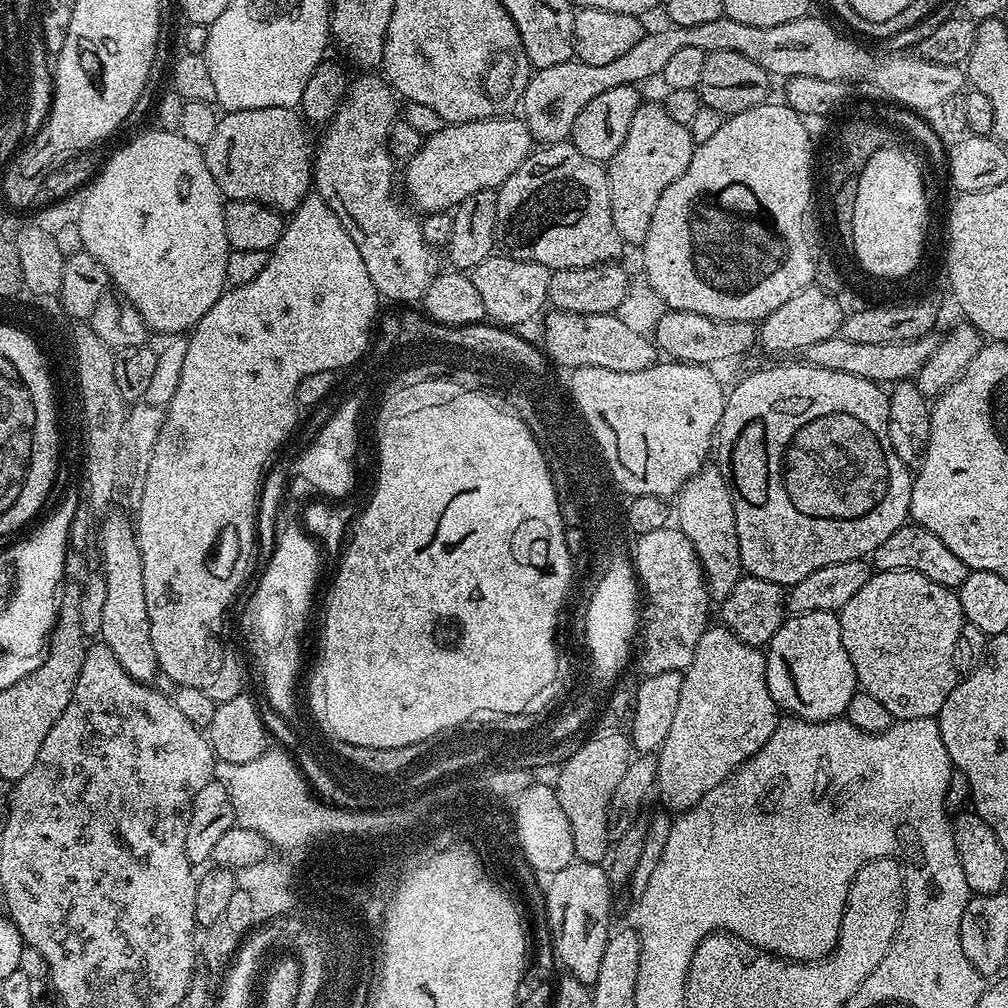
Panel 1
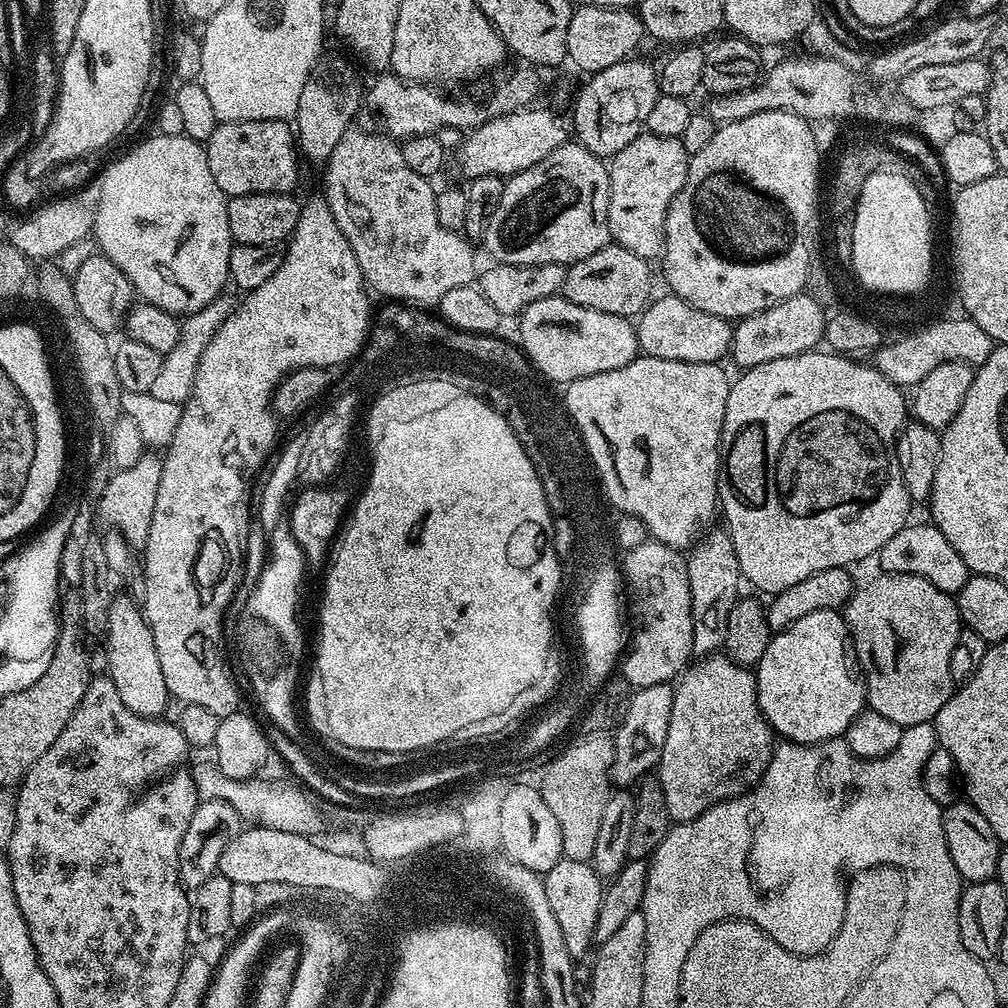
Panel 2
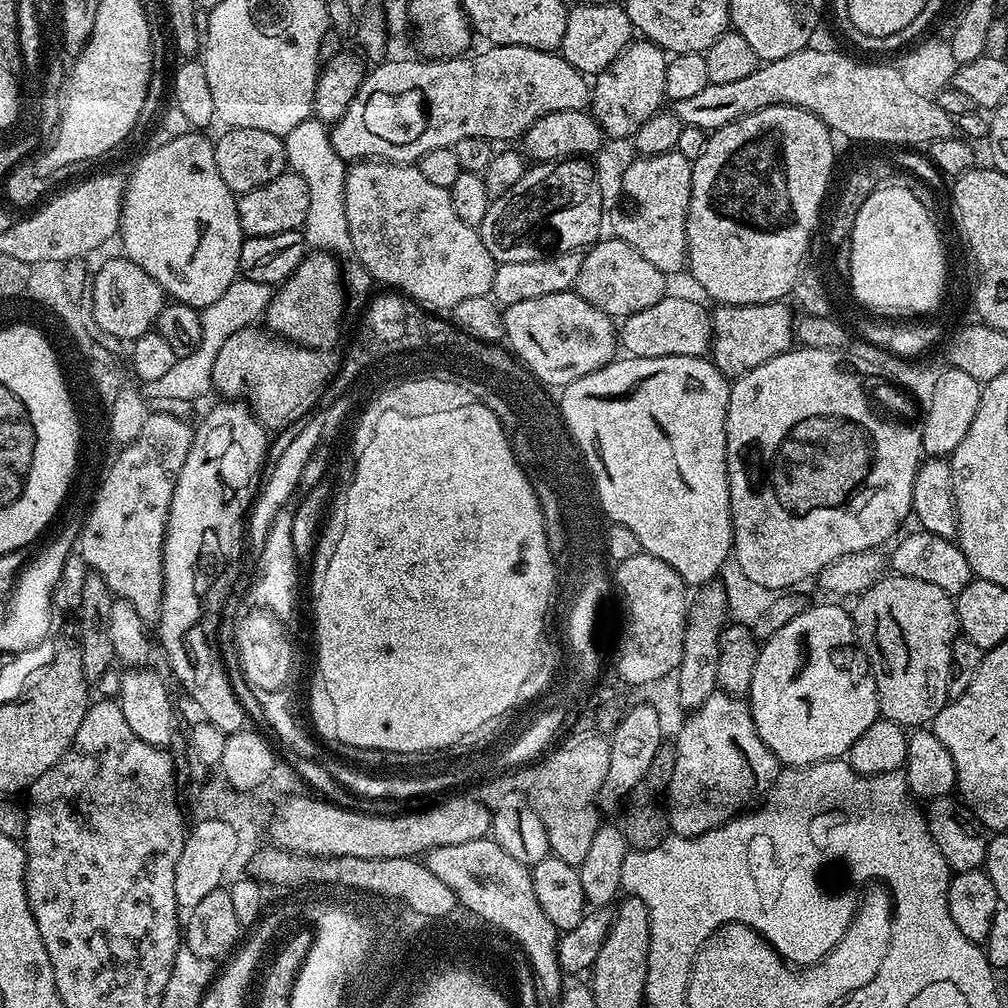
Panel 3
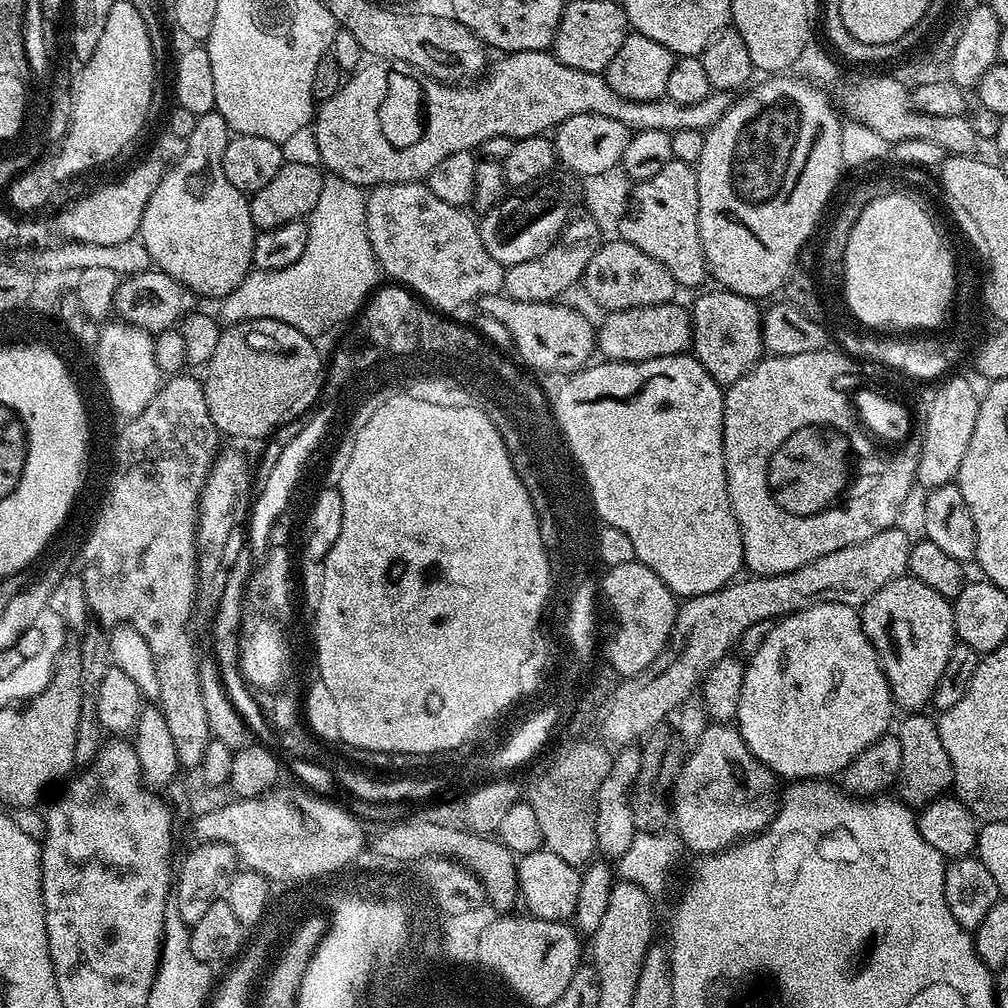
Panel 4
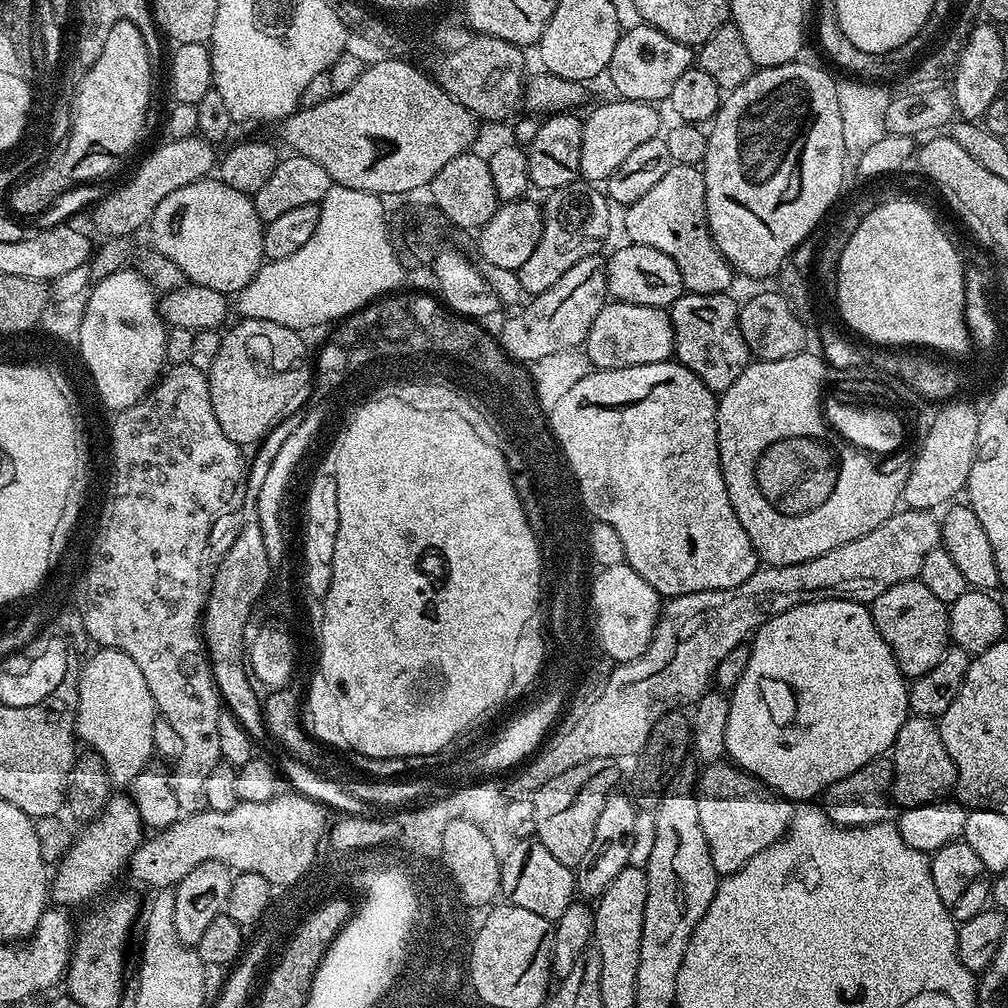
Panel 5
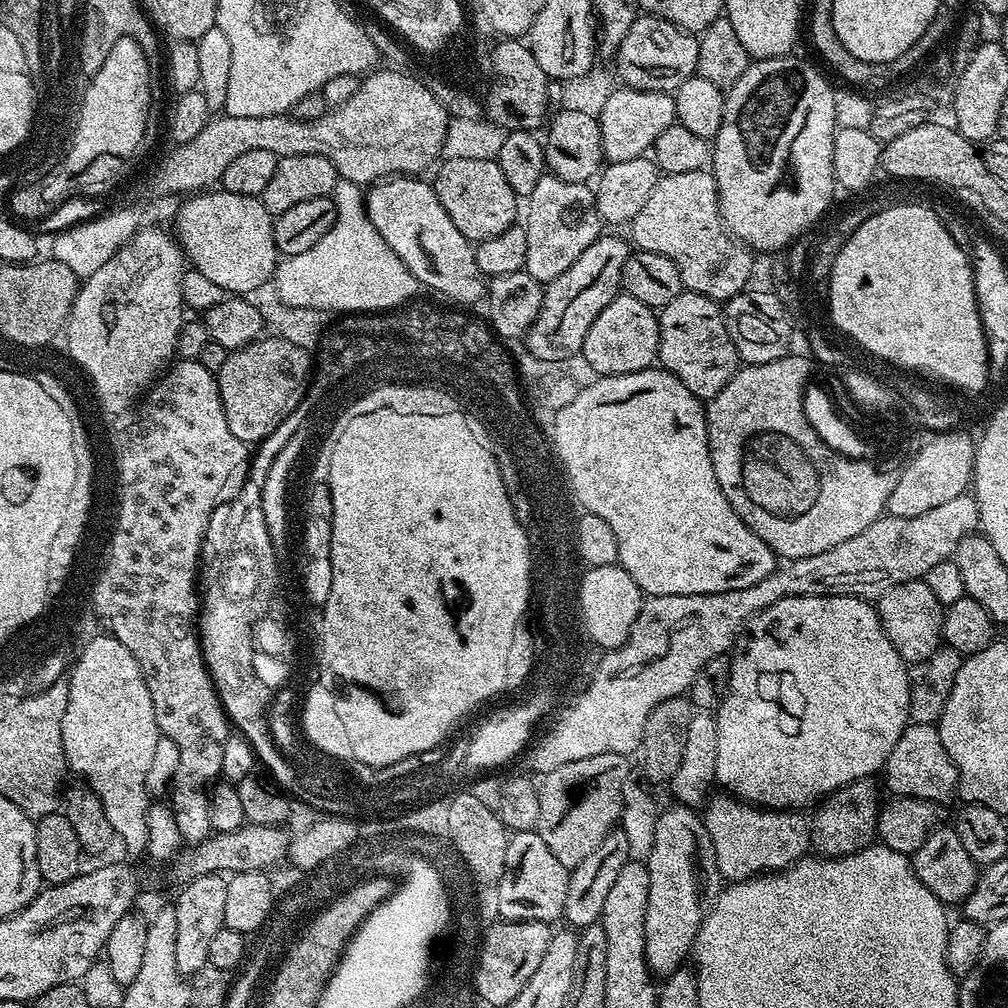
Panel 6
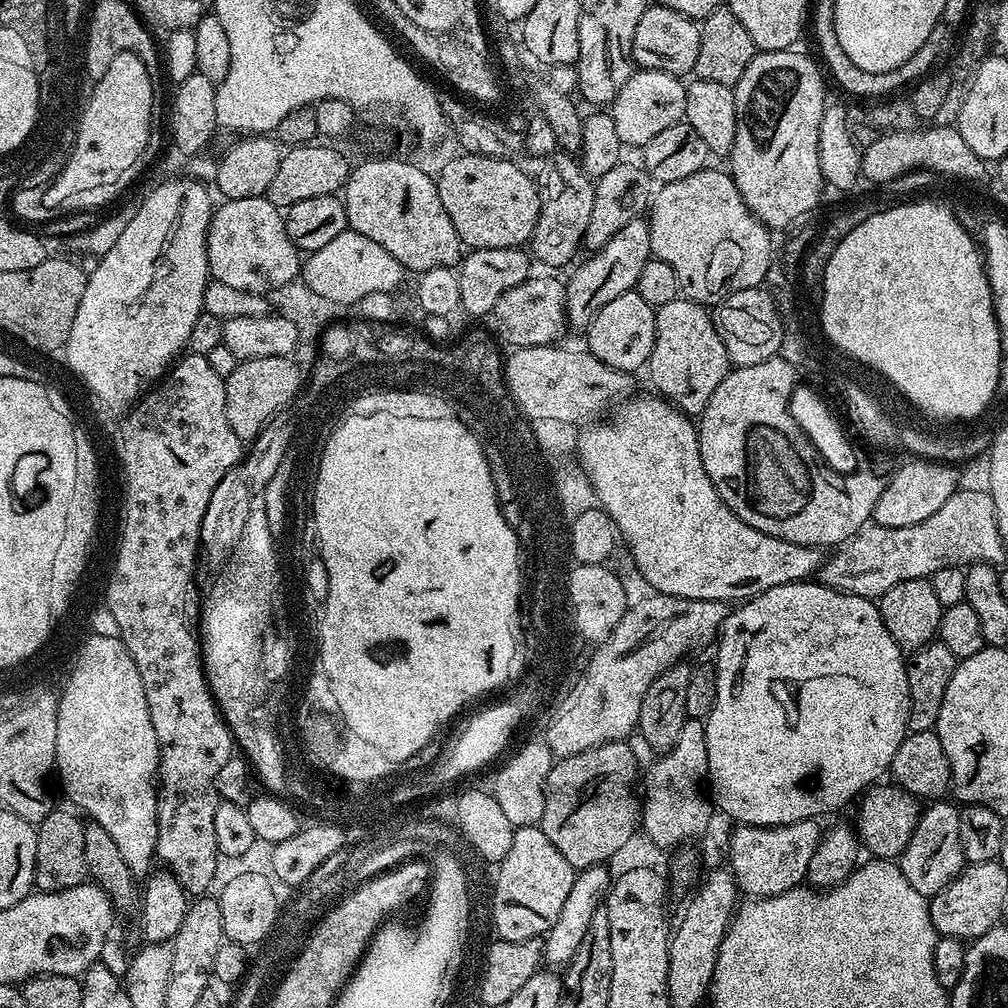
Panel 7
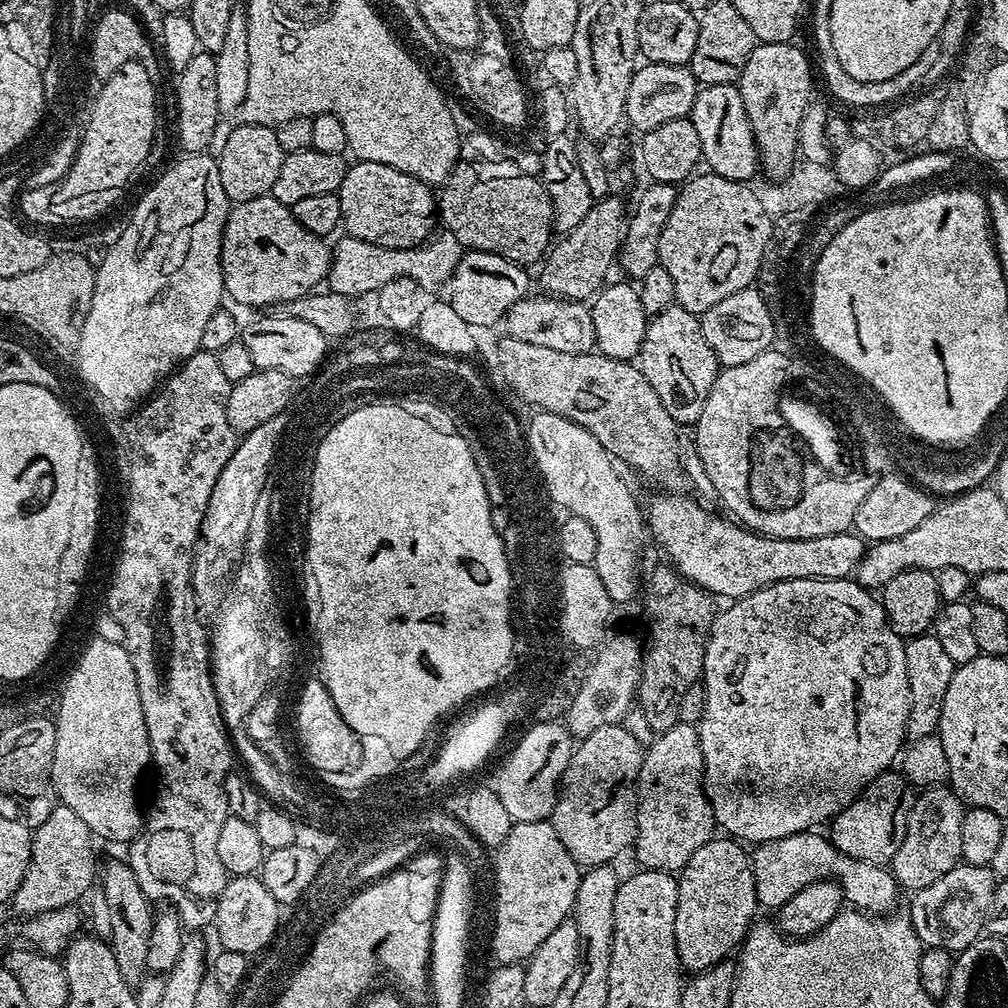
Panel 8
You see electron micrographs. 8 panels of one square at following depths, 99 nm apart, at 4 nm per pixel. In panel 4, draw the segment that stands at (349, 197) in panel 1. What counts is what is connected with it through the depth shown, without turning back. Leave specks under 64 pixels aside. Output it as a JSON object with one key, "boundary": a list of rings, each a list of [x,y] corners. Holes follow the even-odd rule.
{"boundary":[[[427,183],[378,184],[366,196],[366,234],[376,255],[380,271],[415,294],[439,313],[452,314],[455,308],[479,301],[481,296],[494,296],[503,289],[505,265],[499,264],[486,250],[477,221],[467,216],[463,207],[447,204],[429,190]]]}

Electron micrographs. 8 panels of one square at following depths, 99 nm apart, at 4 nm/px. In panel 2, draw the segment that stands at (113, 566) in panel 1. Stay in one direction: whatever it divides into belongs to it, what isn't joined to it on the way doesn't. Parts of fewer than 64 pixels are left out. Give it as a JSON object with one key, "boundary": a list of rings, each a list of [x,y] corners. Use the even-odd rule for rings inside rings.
{"boundary":[[[117,595],[110,606],[106,633],[108,640],[108,669],[106,675],[118,686],[122,702],[134,710],[134,714],[149,718],[165,715],[164,707],[170,704],[166,690],[166,678],[162,678],[162,666],[158,662],[158,650],[154,650],[154,634],[144,613],[128,596]]]}

